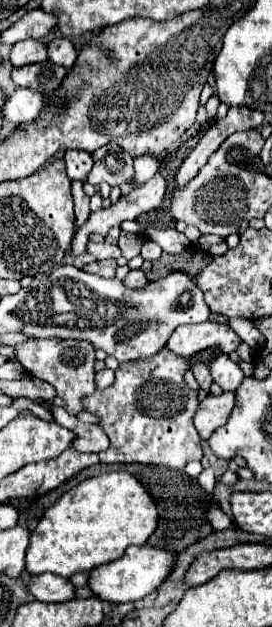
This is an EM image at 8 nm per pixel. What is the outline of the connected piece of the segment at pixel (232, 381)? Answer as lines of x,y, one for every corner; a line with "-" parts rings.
220,354
218,358
214,358
210,362
210,372
212,372
214,382
220,384
224,392
236,390
240,386
240,382
244,380
244,372
240,370
240,366
236,362
232,362
228,358
228,354

